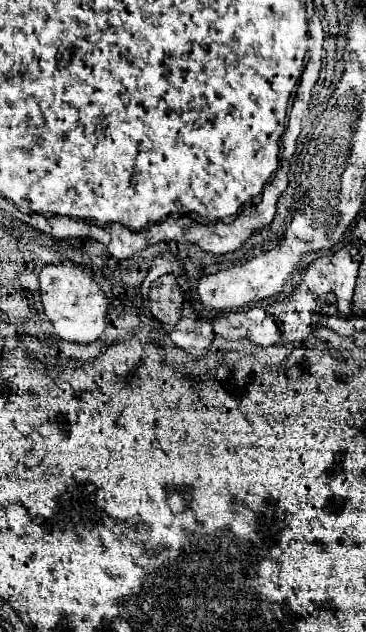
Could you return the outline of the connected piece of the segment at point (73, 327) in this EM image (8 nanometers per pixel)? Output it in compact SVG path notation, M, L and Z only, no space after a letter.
M68 259L62 263L44 265L38 273L38 287L42 309L50 319L54 335L58 339L76 345L88 345L102 335L102 331L106 329L108 299L98 283L94 283L92 271L88 267L78 267Z

